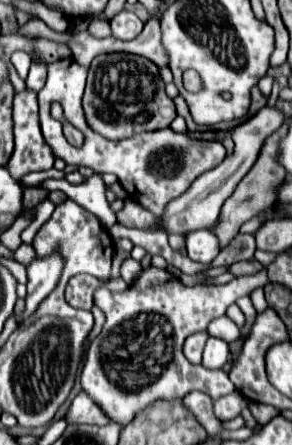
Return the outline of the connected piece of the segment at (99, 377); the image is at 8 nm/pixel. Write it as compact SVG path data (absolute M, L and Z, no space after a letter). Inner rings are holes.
M146 266L140 276L124 290L110 292L108 288L96 288L94 304L104 312L106 322L102 332L92 340L84 368L80 374L82 388L96 400L96 404L112 418L126 426L142 408L154 400L184 398L190 392L206 392L212 400L232 394L236 388L222 370L204 370L202 366L188 366L182 352L184 340L208 328L210 320L224 316L226 308L240 296L250 294L268 282L266 270L254 276L234 278L228 284L204 284L184 286L172 272L156 266ZM178 366L188 366L188 378L180 374Z

